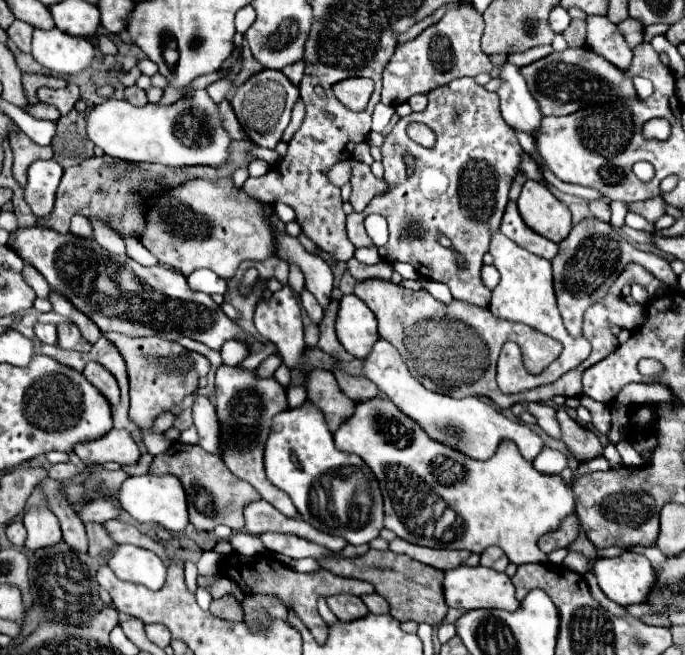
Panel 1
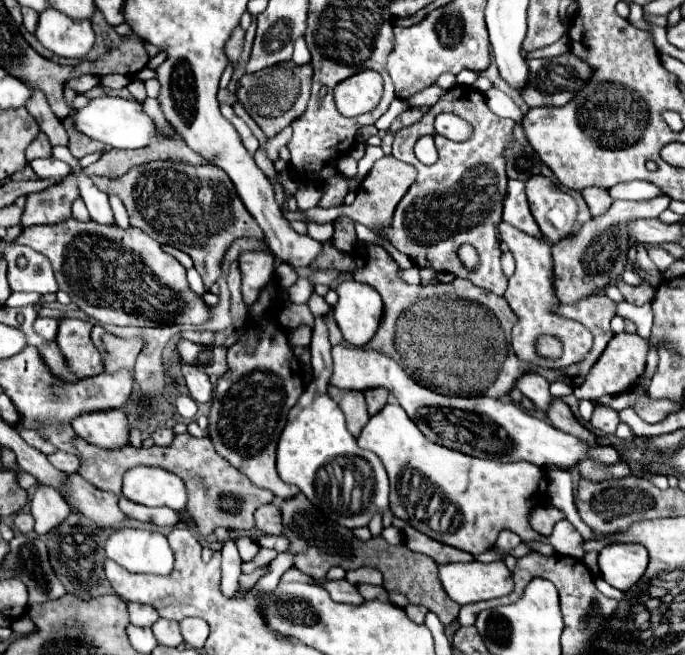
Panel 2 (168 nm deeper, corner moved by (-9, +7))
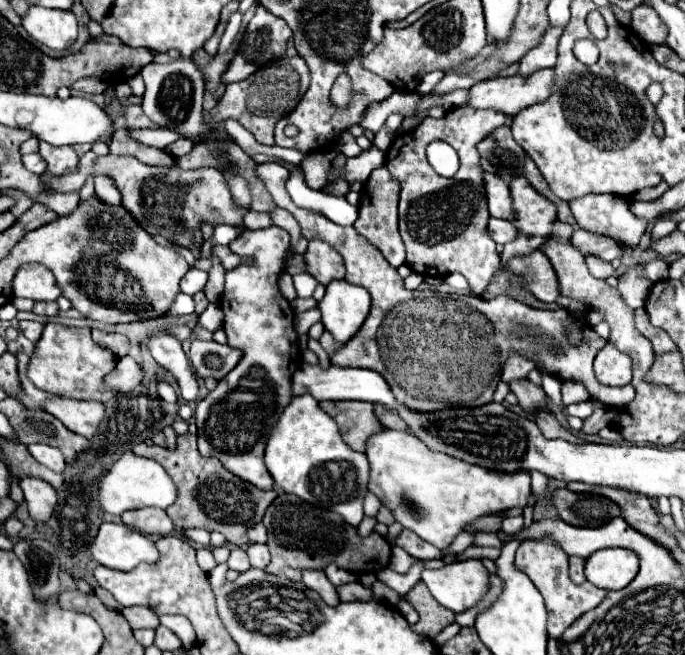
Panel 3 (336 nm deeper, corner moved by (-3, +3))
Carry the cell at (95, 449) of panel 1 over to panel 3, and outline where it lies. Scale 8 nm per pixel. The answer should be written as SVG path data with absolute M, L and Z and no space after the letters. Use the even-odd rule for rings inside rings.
M58 397L44 403L44 409L58 417L72 433L92 439L96 435L96 427L100 427L100 419L104 419L104 403L98 401L78 401L68 397Z

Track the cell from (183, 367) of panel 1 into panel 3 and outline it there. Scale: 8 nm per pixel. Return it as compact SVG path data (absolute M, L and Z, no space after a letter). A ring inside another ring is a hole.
M198 339L192 341L190 353L188 353L188 359L194 371L202 379L206 377L222 379L236 367L240 357L242 353L228 345L220 345L216 341L198 341Z

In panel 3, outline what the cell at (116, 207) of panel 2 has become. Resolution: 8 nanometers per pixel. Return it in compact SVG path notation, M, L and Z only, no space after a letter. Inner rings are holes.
M96 177L96 197L102 203L108 203L110 207L120 205L120 191L108 177Z

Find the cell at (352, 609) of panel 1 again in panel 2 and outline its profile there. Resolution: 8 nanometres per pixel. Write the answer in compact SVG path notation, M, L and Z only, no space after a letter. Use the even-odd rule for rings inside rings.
M326 579L326 581L322 583L322 587L330 593L330 597L332 597L336 603L352 603L352 605L364 603L364 599L358 595L356 585L348 583L346 579L344 579L344 581L330 581L330 579Z

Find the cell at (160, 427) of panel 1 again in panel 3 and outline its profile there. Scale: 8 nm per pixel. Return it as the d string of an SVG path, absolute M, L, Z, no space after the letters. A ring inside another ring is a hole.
M126 451L100 483L100 507L112 515L122 515L124 511L142 509L142 507L166 509L176 501L176 497L178 497L176 485L162 469L162 465L152 459L134 455L134 451Z

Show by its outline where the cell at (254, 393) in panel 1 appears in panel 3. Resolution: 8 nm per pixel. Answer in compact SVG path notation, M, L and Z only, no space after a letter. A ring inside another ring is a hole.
M282 227L268 229L244 229L240 237L230 243L232 253L240 257L248 257L248 263L238 265L236 269L226 273L226 289L220 297L220 307L226 313L224 331L228 335L228 345L242 351L240 363L218 381L216 389L210 391L196 407L196 425L198 425L198 449L204 457L216 457L220 463L234 473L236 477L260 487L274 489L274 479L264 467L264 447L268 443L268 435L274 429L274 423L280 419L284 407L292 401L292 371L300 365L300 347L296 347L296 331L294 331L294 315L290 303L282 297L278 289L278 277L282 273L282 259L288 249L290 235Z

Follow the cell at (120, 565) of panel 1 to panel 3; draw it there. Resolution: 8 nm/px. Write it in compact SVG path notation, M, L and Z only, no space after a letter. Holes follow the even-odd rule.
M102 523L90 551L100 565L116 569L116 571L132 571L140 563L156 563L156 559L160 559L154 539L136 529L130 529L124 523Z

